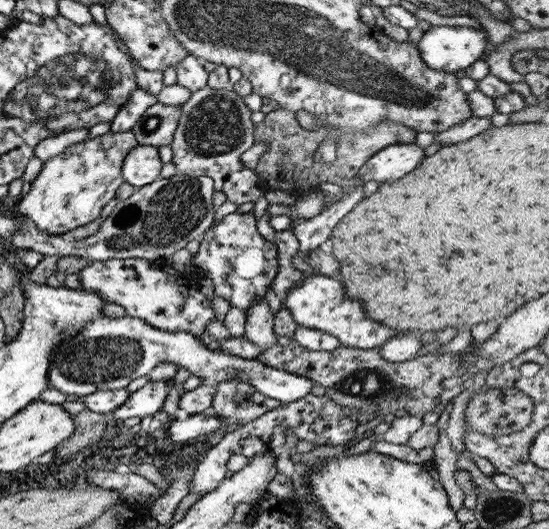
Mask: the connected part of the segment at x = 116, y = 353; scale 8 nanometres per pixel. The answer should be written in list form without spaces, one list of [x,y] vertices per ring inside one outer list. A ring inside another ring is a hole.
[[[100,315],[96,319],[92,319],[90,323],[86,323],[78,335],[66,337],[56,351],[52,351],[52,365],[48,371],[48,385],[52,385],[58,391],[64,394],[74,394],[79,396],[90,395],[94,391],[110,391],[114,389],[126,388],[128,383],[136,377],[144,377],[150,373],[151,369],[156,367],[158,363],[173,363],[178,368],[184,367],[186,371],[190,371],[191,375],[204,379],[214,379],[214,383],[224,383],[224,381],[244,381],[248,385],[252,385],[258,393],[266,395],[270,399],[276,399],[282,403],[290,403],[310,394],[313,383],[310,379],[301,375],[293,374],[289,371],[276,369],[275,367],[266,366],[264,362],[260,362],[257,358],[244,359],[226,352],[214,351],[209,349],[201,341],[201,338],[190,332],[171,332],[162,331],[155,328],[144,319],[138,317],[120,317],[112,318],[106,315]]]

